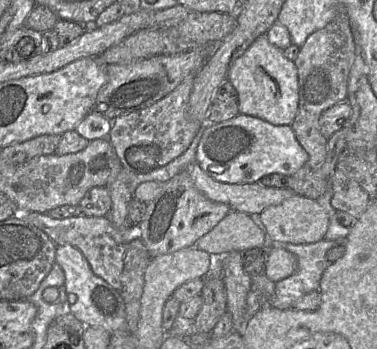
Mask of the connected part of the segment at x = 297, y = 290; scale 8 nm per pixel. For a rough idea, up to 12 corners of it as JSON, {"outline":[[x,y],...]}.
{"outline":[[344,240],[275,243],[293,253],[296,271],[275,283],[268,303],[286,310],[319,291],[332,262],[327,252]]}

